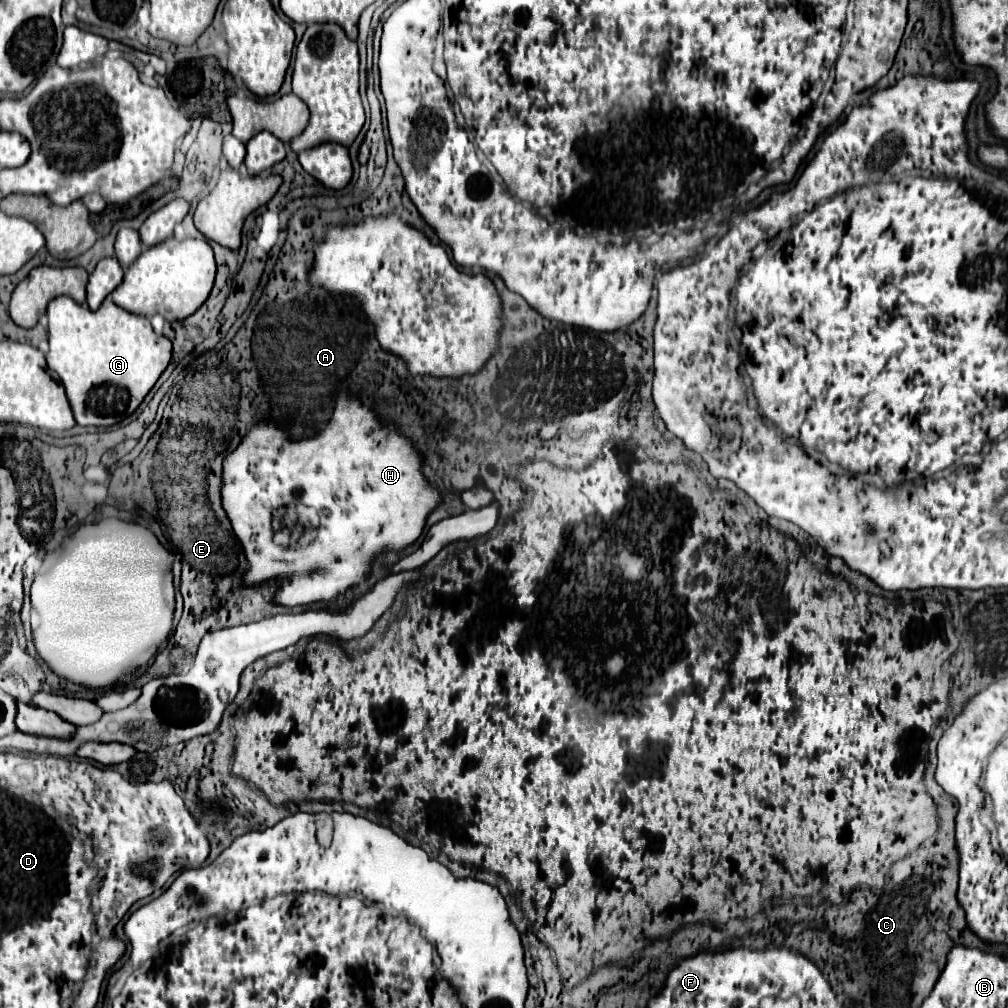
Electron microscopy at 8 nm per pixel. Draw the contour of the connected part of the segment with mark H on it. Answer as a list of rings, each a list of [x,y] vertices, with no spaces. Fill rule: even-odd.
[[[345,392],[339,394],[339,400],[337,400],[337,406],[335,406],[335,412],[333,412],[333,418],[331,418],[327,430],[323,430],[315,438],[309,438],[309,440],[303,440],[303,442],[289,442],[287,434],[281,428],[277,428],[275,424],[271,424],[271,422],[253,424],[251,432],[241,440],[237,450],[225,458],[223,490],[221,490],[221,494],[223,494],[223,508],[225,508],[229,520],[233,524],[233,530],[235,530],[237,538],[241,540],[241,544],[245,548],[245,556],[247,556],[247,562],[249,562],[249,570],[245,572],[245,582],[259,584],[259,582],[267,582],[267,580],[273,580],[273,578],[283,578],[283,588],[279,588],[279,592],[275,596],[275,602],[283,604],[283,606],[299,606],[299,604],[313,604],[313,602],[323,602],[323,600],[339,598],[349,586],[359,584],[365,578],[365,574],[369,570],[369,564],[371,564],[371,560],[373,560],[373,556],[377,552],[381,552],[385,548],[389,548],[389,550],[403,550],[405,546],[415,542],[421,536],[421,532],[423,532],[427,514],[439,504],[439,494],[423,478],[423,474],[421,474],[421,458],[413,450],[411,442],[407,438],[399,436],[397,430],[393,432],[393,430],[383,428],[373,412],[369,412],[367,408],[361,408],[361,404],[357,400],[353,400],[353,398],[349,398],[349,394],[345,394]],[[291,502],[301,502],[305,506],[317,506],[319,508],[321,524],[319,524],[315,540],[309,546],[303,546],[303,548],[285,548],[285,546],[275,546],[275,542],[273,542],[273,528],[271,528],[273,510],[275,510],[275,506],[285,506],[285,504],[291,504]]]

